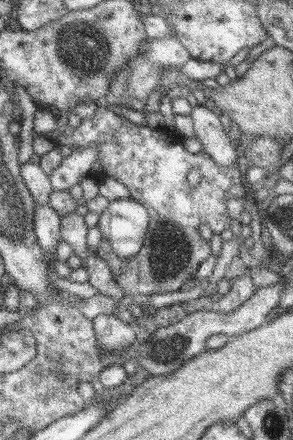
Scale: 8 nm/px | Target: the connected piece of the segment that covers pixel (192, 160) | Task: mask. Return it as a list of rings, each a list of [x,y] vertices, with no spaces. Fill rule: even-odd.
[[[98,104],[94,111],[85,114],[68,137],[62,134],[50,141],[55,147],[66,145],[72,150],[96,145],[96,161],[100,163],[100,170],[122,183],[130,198],[146,208],[148,231],[142,246],[129,262],[119,263],[108,241],[102,240],[101,259],[114,266],[114,281],[124,296],[172,293],[181,289],[200,262],[211,255],[209,242],[198,234],[198,225],[207,225],[212,234],[228,229],[230,218],[226,212],[226,201],[242,198],[248,191],[240,168],[222,167],[202,151],[189,153],[182,143],[174,143],[155,129],[120,118],[103,105]],[[192,167],[198,168],[200,174],[195,187],[186,181],[186,174]]]

